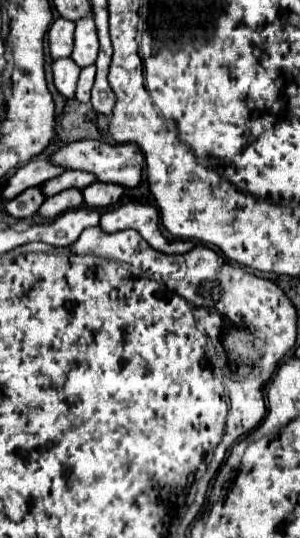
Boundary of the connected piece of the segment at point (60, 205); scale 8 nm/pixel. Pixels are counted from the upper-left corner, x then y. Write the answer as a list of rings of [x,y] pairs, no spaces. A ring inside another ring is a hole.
[[[70,188],[70,190],[64,190],[56,196],[50,196],[42,202],[42,206],[38,208],[38,214],[42,218],[56,218],[60,216],[62,212],[68,212],[72,208],[80,208],[84,204],[84,198],[82,198],[82,192],[76,190],[76,188]]]

